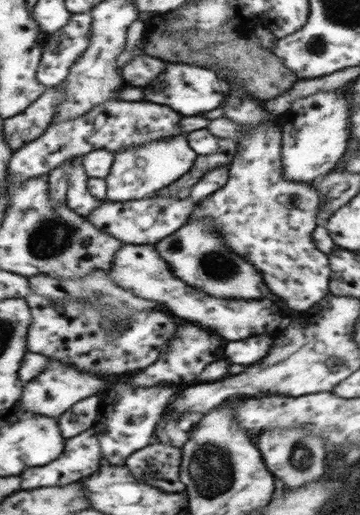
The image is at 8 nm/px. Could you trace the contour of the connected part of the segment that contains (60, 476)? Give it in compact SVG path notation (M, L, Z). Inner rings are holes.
M94 427L65 439L65 448L59 458L43 466L25 468L25 472L21 472L20 488L65 486L81 481L100 467L100 450Z

